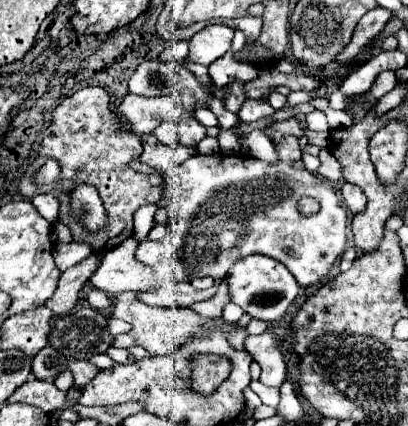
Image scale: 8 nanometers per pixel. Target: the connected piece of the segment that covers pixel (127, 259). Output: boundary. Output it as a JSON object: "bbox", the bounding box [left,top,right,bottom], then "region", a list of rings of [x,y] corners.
{"bbox":[90,239,162,297],"region":[[[126,239],[122,241],[122,245],[106,251],[90,283],[96,289],[106,291],[110,297],[116,297],[124,291],[148,293],[160,287],[162,281],[154,277],[154,271],[148,265],[136,261],[134,253],[136,253],[134,239]]]}

